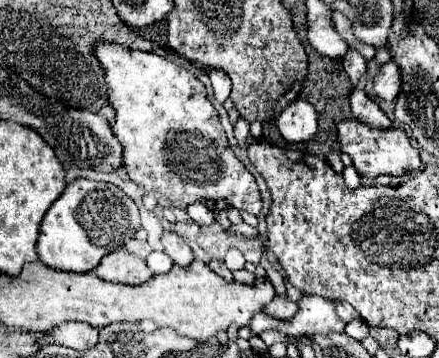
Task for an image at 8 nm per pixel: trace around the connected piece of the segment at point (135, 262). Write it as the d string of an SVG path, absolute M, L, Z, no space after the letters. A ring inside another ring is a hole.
M117 247L109 255L105 255L105 259L101 259L93 273L105 281L129 285L141 285L153 277L145 259L135 257L125 247Z

